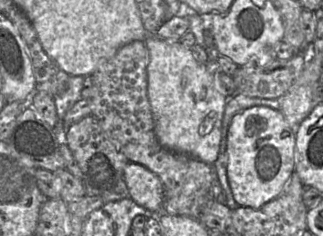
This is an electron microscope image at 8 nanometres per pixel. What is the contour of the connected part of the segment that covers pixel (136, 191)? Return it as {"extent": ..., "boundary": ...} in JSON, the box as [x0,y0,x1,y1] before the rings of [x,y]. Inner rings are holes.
{"extent":[123,162,165,213],"boundary":[[[128,162],[123,177],[132,200],[153,213],[165,213],[164,187],[155,173],[140,164]]]}

